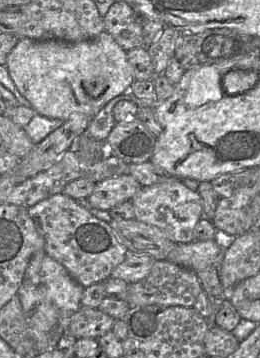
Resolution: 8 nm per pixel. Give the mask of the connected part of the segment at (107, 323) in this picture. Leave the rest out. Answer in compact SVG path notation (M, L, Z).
M81 305L77 312L71 317L67 327L67 333L76 339L93 338L98 339L108 331L111 331L115 319L98 308Z

